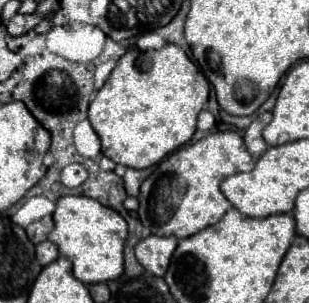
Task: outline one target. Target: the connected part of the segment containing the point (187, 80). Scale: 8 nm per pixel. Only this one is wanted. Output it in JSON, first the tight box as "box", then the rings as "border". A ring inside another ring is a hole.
{"box":[89,44,209,168],"border":[[[165,44],[159,50],[127,48],[127,52],[117,60],[105,84],[97,90],[95,100],[89,104],[89,122],[101,140],[101,152],[115,164],[147,168],[161,162],[171,150],[176,150],[192,139],[199,112],[205,106],[207,98],[209,82],[181,46]]]}

